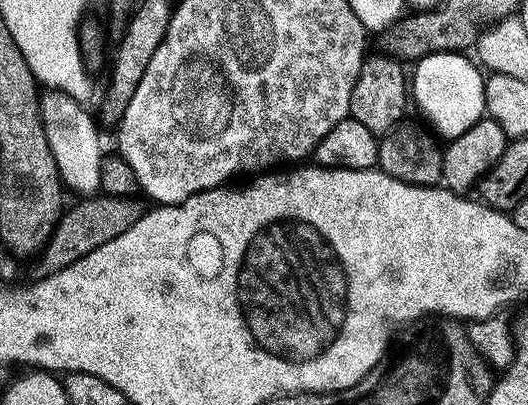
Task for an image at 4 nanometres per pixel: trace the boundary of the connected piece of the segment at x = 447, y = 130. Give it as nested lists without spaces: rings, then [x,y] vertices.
[[[461,52],[432,53],[413,66],[415,69],[412,69],[412,77],[418,80],[418,92],[412,95],[413,100],[422,108],[422,113],[431,126],[442,125],[442,129],[437,132],[439,138],[464,135],[464,131],[482,120],[486,113],[484,73],[468,57]]]

